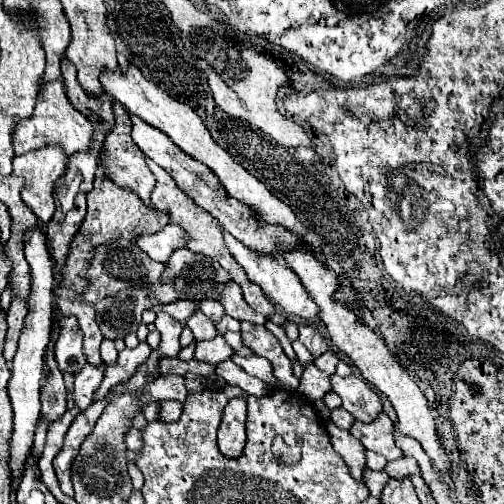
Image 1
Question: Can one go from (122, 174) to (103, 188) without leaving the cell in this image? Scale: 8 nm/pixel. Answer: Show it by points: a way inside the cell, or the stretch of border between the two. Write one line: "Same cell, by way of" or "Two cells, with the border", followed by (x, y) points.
Two cells, with the border (98, 171), (114, 183), (120, 185), (120, 187), (130, 189), (130, 191), (136, 193), (148, 205)

